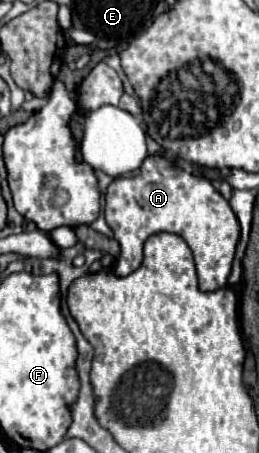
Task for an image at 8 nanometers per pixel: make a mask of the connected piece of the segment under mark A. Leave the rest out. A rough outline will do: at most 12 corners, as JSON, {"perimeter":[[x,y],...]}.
{"perimeter":[[148,156],[104,214],[128,276],[148,236],[192,248],[200,290],[228,284],[240,222],[210,180]]}

